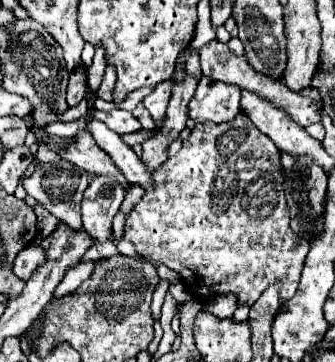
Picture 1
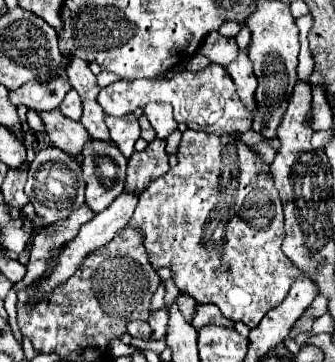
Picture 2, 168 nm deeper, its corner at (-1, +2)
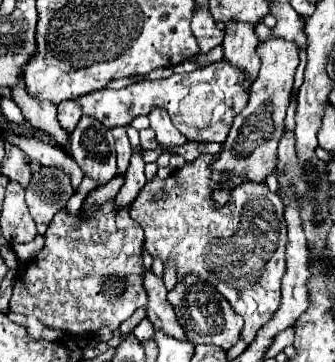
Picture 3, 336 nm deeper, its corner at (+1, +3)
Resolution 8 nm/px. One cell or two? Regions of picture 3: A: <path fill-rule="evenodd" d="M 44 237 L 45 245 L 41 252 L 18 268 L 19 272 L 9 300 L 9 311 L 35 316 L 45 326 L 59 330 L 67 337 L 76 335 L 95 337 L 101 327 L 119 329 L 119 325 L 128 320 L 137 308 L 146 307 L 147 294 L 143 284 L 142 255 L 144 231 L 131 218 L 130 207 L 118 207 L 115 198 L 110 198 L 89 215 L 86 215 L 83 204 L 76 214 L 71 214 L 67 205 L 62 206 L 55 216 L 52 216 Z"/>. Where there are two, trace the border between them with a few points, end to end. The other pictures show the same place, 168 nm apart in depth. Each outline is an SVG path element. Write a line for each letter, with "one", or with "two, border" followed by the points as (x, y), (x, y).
A: one

